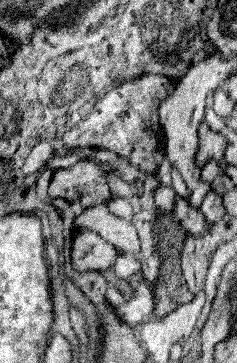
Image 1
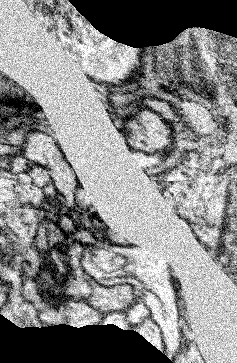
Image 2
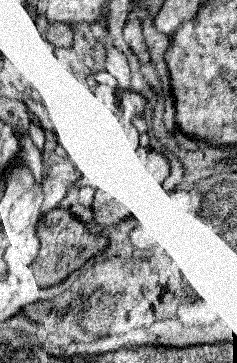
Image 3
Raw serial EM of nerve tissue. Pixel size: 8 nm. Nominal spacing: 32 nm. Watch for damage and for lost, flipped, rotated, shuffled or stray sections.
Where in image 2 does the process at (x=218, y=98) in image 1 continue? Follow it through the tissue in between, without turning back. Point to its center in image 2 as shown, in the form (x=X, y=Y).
(x=137, y=313)

